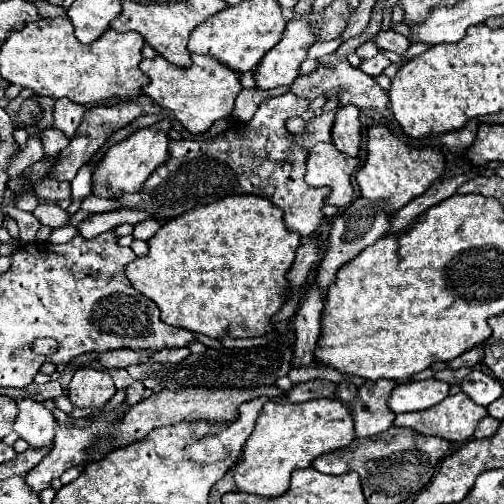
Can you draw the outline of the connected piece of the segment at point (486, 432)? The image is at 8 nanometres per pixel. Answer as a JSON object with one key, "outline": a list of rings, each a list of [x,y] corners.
{"outline":[[[486,416],[486,418],[482,418],[478,422],[478,428],[474,432],[474,438],[488,438],[488,436],[492,436],[498,430],[498,426],[500,426],[500,420],[496,420],[492,416]]]}

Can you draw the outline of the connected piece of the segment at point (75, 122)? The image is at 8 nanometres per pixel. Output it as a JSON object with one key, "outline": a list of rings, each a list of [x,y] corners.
{"outline":[[[56,100],[54,108],[52,108],[52,128],[60,130],[66,134],[66,138],[74,138],[76,130],[82,122],[84,112],[88,112],[92,108],[92,104],[74,104],[72,100]]]}

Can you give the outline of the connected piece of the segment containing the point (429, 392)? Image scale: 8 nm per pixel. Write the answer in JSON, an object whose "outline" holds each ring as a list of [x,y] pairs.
{"outline":[[[426,378],[426,380],[416,380],[408,384],[398,384],[392,390],[392,396],[388,400],[392,412],[418,412],[418,410],[428,410],[442,402],[448,396],[450,386],[442,380],[436,378]]]}

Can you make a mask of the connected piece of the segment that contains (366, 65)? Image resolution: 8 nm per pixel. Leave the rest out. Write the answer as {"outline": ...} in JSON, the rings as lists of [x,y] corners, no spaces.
{"outline":[[[378,52],[374,58],[364,60],[358,68],[360,68],[362,72],[366,72],[368,76],[378,76],[378,74],[382,74],[384,68],[388,68],[388,66],[390,66],[390,60],[384,56],[384,52]]]}

